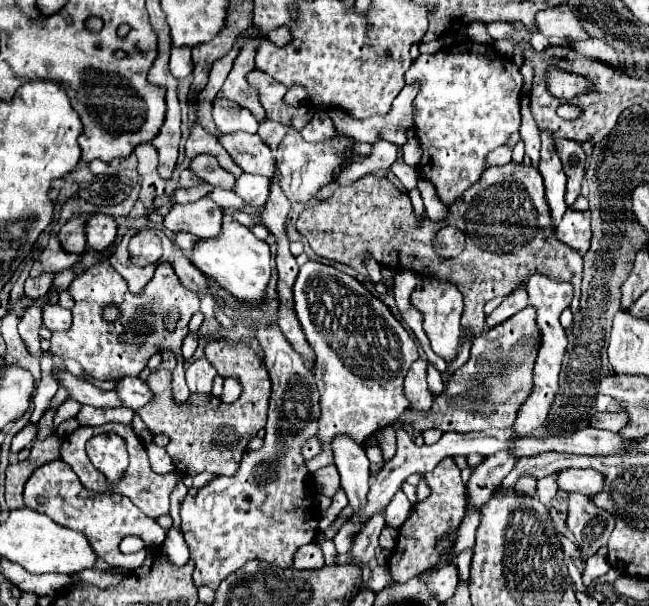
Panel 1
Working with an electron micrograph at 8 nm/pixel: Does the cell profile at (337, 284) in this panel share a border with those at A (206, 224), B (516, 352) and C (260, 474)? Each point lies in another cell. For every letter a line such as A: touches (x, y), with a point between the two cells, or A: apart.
A: apart
B: touches (401, 413)
C: touches (318, 400)

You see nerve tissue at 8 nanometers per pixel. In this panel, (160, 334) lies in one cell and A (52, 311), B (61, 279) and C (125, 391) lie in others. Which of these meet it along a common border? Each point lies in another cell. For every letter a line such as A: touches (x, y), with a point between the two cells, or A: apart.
A: touches (70, 324)
B: touches (71, 282)
C: touches (128, 376)

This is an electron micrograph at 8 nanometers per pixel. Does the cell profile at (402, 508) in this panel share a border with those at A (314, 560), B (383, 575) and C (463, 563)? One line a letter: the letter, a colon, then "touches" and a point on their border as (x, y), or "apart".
A: apart
B: apart
C: apart

